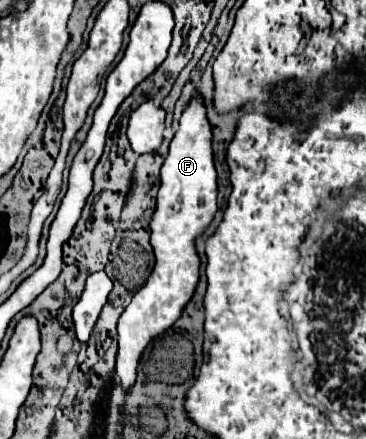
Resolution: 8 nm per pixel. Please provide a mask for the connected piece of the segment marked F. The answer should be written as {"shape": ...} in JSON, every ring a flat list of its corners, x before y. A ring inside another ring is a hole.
{"shape":[[194,92,182,112,178,132,170,142,168,156,160,170,160,190,156,196,156,210,150,220,150,244,156,264,146,284,132,296,132,302,118,320,120,346,116,356,116,376,124,388,132,388,136,382,136,368,148,342,180,318,182,308,196,290,200,258,194,250,194,238,200,236,212,222,212,216,218,210,216,194,218,186,212,160,212,128,202,96]]}

